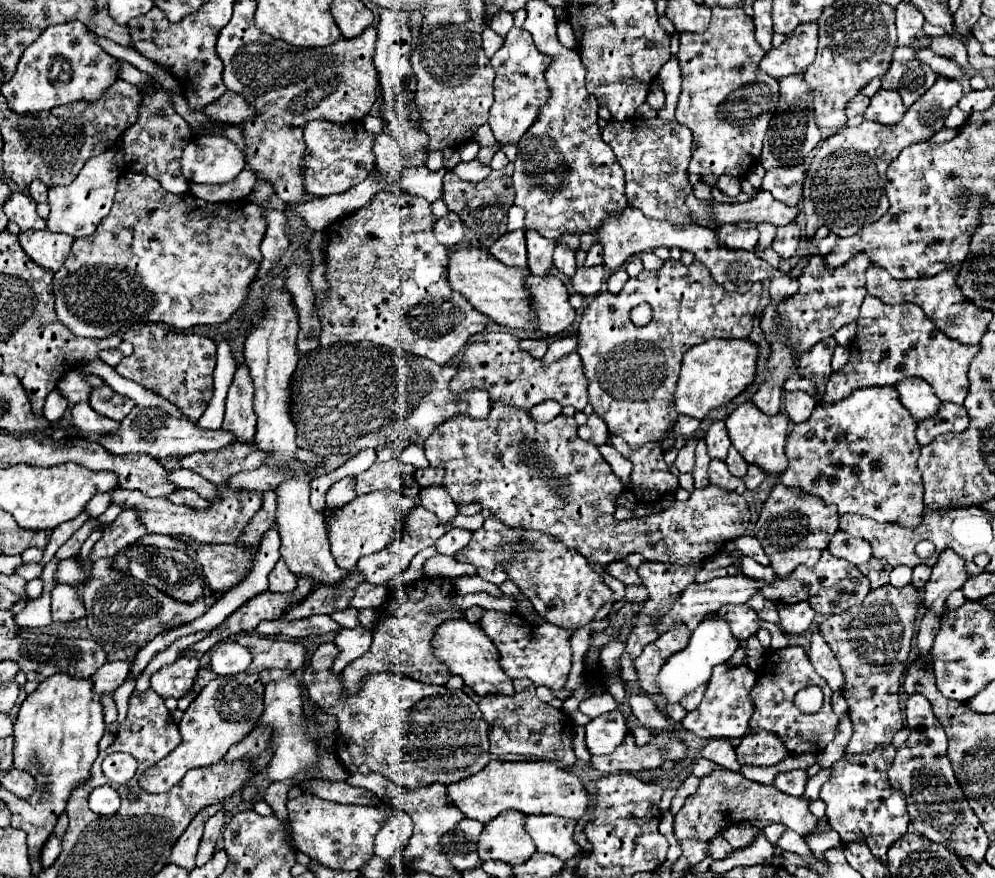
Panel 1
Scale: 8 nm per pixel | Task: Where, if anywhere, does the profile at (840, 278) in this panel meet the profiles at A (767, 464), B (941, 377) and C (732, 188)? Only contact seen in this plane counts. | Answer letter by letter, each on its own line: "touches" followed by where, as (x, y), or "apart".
A: touches (763, 411)
B: touches (859, 308)
C: apart

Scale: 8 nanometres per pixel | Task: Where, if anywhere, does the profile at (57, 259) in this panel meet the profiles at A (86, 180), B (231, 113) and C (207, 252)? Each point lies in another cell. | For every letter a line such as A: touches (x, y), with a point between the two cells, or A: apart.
A: touches (61, 233)
B: apart
C: touches (67, 256)

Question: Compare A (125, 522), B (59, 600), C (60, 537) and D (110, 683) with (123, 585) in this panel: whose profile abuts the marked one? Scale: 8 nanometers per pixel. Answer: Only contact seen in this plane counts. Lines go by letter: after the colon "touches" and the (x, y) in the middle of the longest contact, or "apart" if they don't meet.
A: touches (103, 557)
B: touches (82, 602)
C: apart
D: touches (121, 659)

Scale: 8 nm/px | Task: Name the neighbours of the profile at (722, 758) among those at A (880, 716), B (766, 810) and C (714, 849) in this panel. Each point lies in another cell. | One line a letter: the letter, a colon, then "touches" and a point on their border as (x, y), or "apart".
A: apart
B: touches (729, 768)
C: apart

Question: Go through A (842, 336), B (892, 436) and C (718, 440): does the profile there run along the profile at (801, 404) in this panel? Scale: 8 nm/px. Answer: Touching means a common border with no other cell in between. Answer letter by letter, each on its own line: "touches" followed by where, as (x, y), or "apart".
A: apart
B: touches (809, 416)
C: apart

